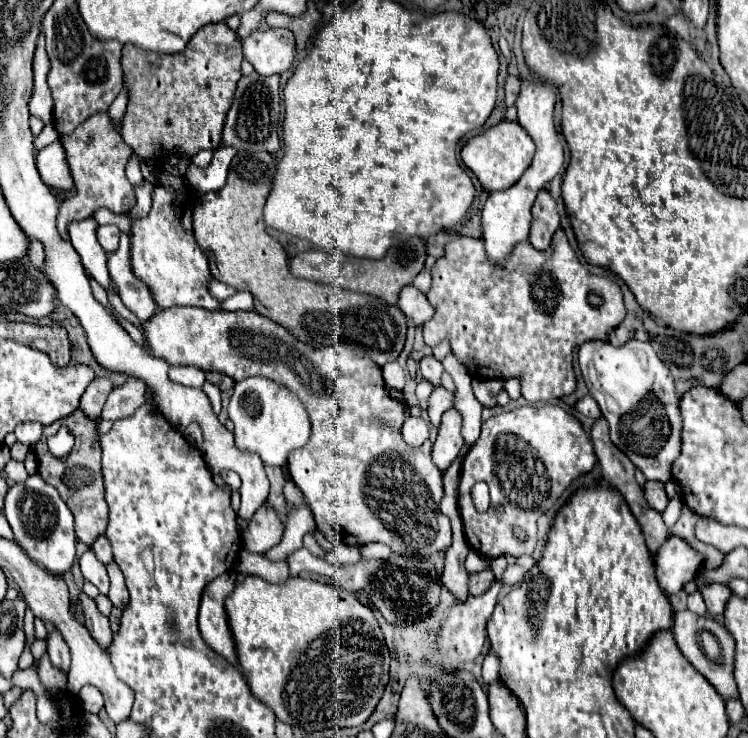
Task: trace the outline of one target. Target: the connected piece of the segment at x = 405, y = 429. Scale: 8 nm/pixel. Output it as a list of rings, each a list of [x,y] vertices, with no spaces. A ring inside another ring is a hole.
[[[408,416],[402,426],[402,436],[410,446],[422,446],[428,440],[430,428],[420,416]]]

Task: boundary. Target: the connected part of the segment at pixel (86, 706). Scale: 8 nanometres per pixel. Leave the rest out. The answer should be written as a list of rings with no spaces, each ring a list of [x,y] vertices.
[[[84,686],[78,692],[78,700],[80,700],[80,706],[82,706],[84,712],[98,714],[104,708],[104,698],[100,696],[100,690],[92,688],[92,686]]]

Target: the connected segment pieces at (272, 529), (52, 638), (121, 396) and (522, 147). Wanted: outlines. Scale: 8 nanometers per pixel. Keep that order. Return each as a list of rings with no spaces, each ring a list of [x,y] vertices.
[[[264,504],[262,508],[258,508],[256,516],[248,522],[248,528],[244,530],[244,548],[248,552],[264,554],[282,540],[282,532],[282,520],[274,514],[272,508]]]
[[[54,632],[48,636],[48,654],[50,654],[50,660],[54,666],[62,668],[66,674],[70,670],[70,652],[68,652],[68,644],[64,644],[64,638],[60,636],[60,632]]]
[[[134,376],[128,378],[122,386],[108,394],[108,400],[102,408],[102,420],[120,420],[134,414],[134,410],[146,402],[146,390],[148,388],[144,388],[142,380],[136,380]]]
[[[502,120],[500,124],[492,126],[484,134],[470,138],[460,152],[464,166],[474,172],[474,176],[480,180],[482,188],[488,192],[504,190],[504,188],[510,188],[512,184],[516,184],[516,180],[530,166],[532,156],[534,156],[532,138],[524,132],[524,128],[520,128],[518,122],[508,122],[508,120]]]

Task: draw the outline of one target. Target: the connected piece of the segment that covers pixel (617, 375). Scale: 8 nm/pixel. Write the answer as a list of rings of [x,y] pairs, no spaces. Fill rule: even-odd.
[[[630,340],[628,344],[616,348],[610,342],[586,342],[580,348],[578,354],[580,360],[580,370],[586,380],[586,386],[594,400],[600,406],[602,416],[610,424],[610,440],[642,470],[646,480],[658,480],[658,482],[668,482],[672,462],[680,456],[680,394],[676,394],[674,388],[674,378],[670,370],[662,364],[662,360],[656,356],[652,346],[648,342],[638,342]]]

